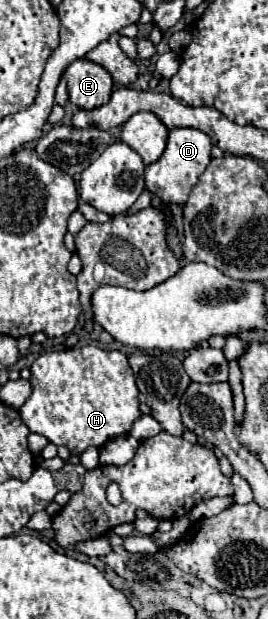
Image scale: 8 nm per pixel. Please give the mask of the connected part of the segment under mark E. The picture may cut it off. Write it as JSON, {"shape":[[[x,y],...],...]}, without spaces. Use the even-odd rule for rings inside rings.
{"shape":[[[76,59],[66,69],[64,79],[68,85],[68,101],[78,109],[96,109],[110,99],[110,73],[88,59]]]}

